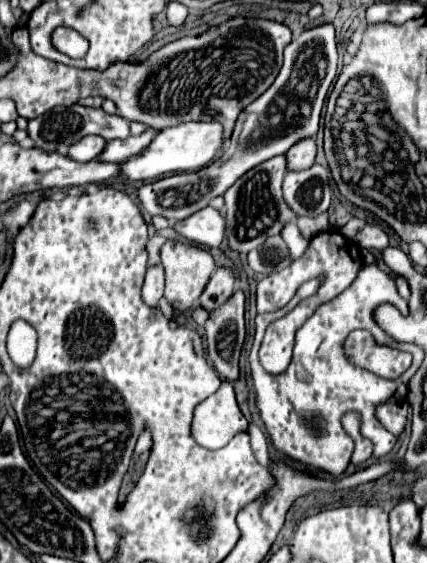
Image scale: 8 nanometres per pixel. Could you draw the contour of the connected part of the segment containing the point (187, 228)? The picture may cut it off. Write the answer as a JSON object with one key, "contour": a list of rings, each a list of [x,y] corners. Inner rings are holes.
{"contour":[[[207,206],[191,214],[189,218],[177,222],[175,230],[187,242],[207,246],[207,248],[219,248],[221,242],[225,240],[227,220],[219,210]]]}

